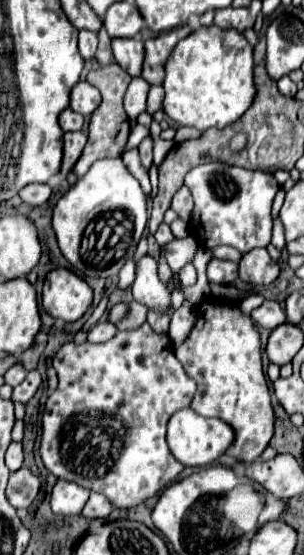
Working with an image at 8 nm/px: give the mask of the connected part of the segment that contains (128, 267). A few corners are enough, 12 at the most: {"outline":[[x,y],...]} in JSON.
{"outline":[[128,259],[119,273],[118,288],[135,280],[135,263]]}

